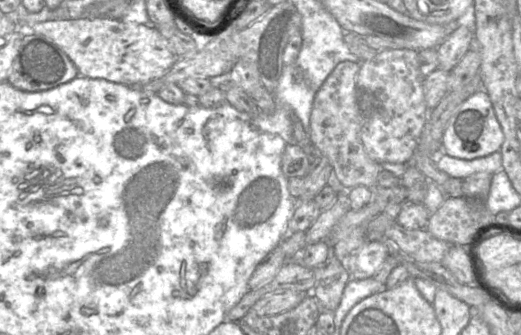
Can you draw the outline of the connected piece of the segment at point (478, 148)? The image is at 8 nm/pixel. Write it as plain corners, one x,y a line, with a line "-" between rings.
483,90
467,98
450,117
442,136
442,151
455,158
474,159
500,151
503,142
502,128
496,118
490,97

